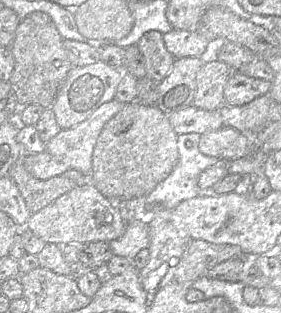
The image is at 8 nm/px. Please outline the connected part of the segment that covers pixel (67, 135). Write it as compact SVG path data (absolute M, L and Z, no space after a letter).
M116 98L102 104L83 122L69 129L61 129L46 143L46 151L69 169L90 174L93 151L100 133L125 104Z

